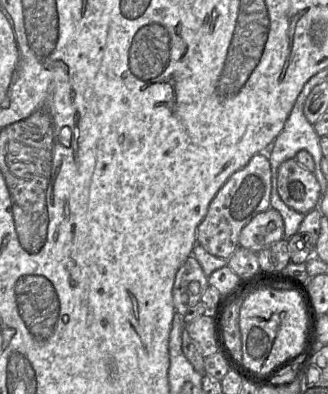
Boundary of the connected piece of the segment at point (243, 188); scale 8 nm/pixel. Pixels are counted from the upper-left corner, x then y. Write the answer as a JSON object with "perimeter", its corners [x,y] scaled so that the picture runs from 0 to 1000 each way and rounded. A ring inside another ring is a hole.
{"perimeter":[[[811,383],[787,388],[750,421],[710,439],[662,487],[601,576],[601,619],[649,650],[698,657],[732,627],[729,596],[741,576],[787,541],[826,525],[826,470],[829,431]]]}

